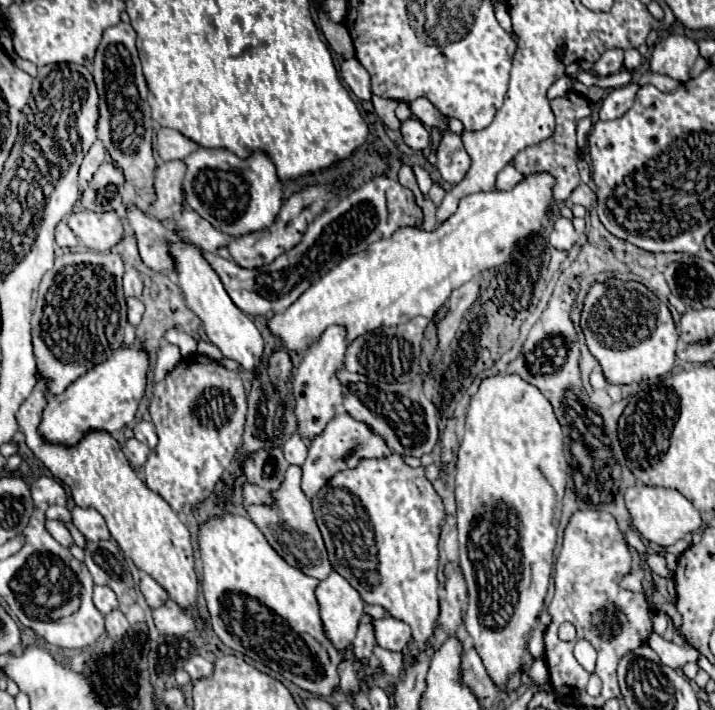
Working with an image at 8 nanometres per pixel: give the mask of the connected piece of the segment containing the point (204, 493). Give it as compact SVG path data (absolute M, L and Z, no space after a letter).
M193 353L181 359L181 363L163 381L155 383L149 413L159 437L159 445L151 451L145 463L145 483L151 491L159 493L171 505L171 509L187 515L199 501L213 493L215 485L221 481L221 475L231 465L231 459L235 459L237 447L241 445L247 413L247 397L241 377L237 371L225 369L215 359Z

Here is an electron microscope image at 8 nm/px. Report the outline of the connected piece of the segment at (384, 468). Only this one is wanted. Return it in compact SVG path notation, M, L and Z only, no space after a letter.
M397 453L381 459L361 459L355 469L339 471L329 479L329 483L313 499L313 511L323 533L333 569L347 577L351 585L355 585L363 601L371 605L383 605L395 619L411 625L413 639L409 653L415 657L421 649L425 649L427 637L433 633L435 619L439 615L437 541L445 519L441 497L427 481L423 467L413 469L405 465Z

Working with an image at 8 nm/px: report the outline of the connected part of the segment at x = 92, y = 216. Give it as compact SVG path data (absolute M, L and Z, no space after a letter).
M75 211L67 217L67 225L83 241L83 245L93 251L109 251L125 235L125 227L115 211L111 213Z

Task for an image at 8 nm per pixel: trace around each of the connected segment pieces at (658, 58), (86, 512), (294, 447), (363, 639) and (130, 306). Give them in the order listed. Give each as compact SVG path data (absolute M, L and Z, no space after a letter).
M668 35L653 47L653 53L649 57L649 71L685 83L697 57L699 47L693 39L685 35Z
M75 507L71 515L73 515L73 525L85 535L87 541L101 541L101 539L111 537L105 519L95 509Z
M295 433L283 447L285 459L293 465L303 465L305 457L307 457L307 443L303 441L303 437L299 433Z
M363 615L359 621L359 629L357 635L353 639L353 649L355 649L355 657L361 661L361 665L369 665L371 657L373 657L373 645L375 645L375 631L373 631L373 617L371 615Z
M135 297L127 299L127 319L129 319L131 325L139 325L143 311L145 311L145 307L139 299L135 299Z

